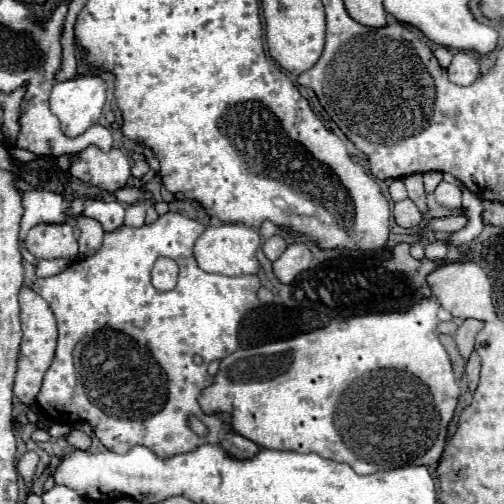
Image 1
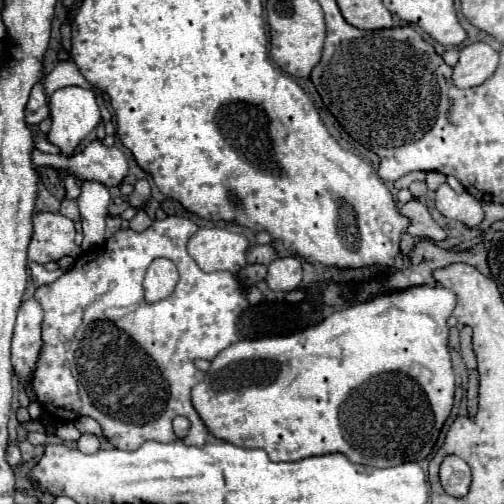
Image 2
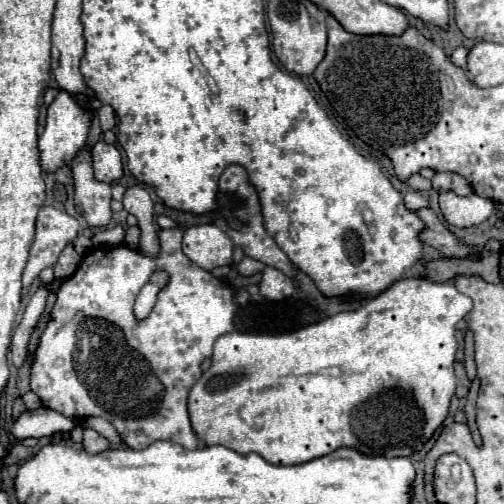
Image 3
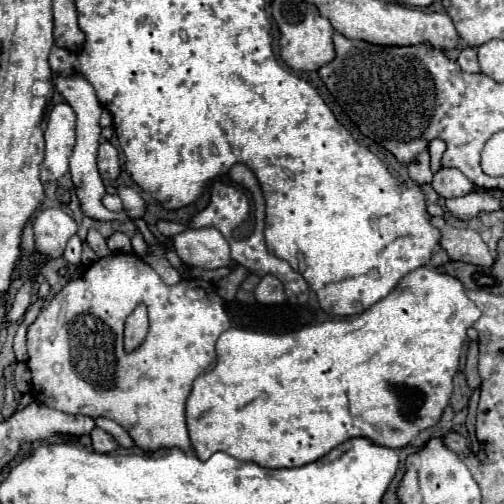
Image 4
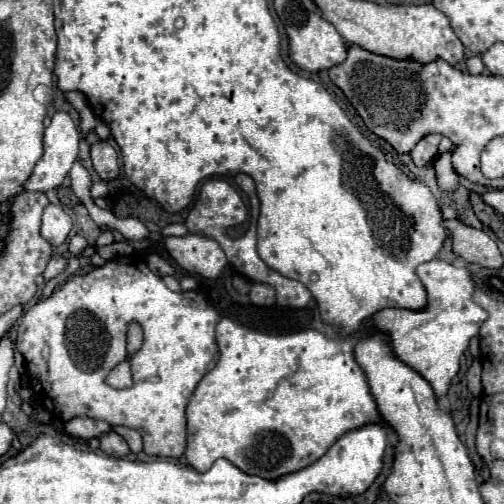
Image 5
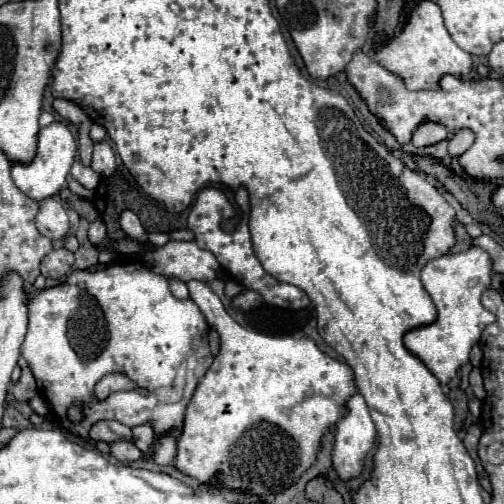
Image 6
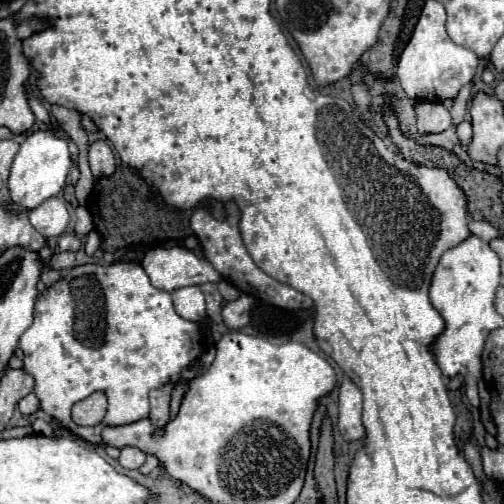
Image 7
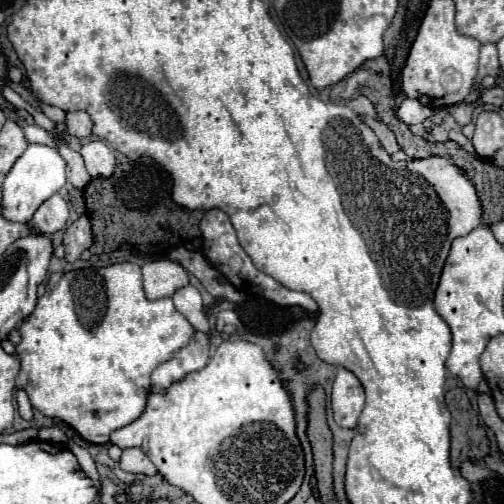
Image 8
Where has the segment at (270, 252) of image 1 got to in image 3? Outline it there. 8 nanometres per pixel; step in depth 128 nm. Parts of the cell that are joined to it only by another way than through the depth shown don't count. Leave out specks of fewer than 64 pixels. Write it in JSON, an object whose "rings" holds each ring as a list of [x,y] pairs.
{"rings":[[[244,256],[244,260],[238,264],[238,272],[244,274],[244,276],[252,276],[252,274],[256,274],[256,272],[262,272],[264,268],[266,268],[264,262],[254,260],[254,258],[250,258],[250,256]]]}

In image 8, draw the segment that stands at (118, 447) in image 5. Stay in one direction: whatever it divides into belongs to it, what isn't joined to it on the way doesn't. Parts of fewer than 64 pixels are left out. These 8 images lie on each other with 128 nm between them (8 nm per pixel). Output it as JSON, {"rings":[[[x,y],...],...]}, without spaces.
{"rings":[[[126,448],[120,458],[120,468],[126,472],[142,472],[146,476],[156,474],[156,466],[150,462],[150,458],[140,448]]]}

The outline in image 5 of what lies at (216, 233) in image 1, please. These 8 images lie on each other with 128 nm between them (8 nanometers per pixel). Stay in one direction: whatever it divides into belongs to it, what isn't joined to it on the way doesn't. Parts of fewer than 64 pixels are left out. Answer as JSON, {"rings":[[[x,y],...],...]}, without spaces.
{"rings":[[[186,234],[180,238],[170,236],[164,244],[176,264],[188,274],[198,274],[214,280],[228,264],[220,244],[206,234]]]}

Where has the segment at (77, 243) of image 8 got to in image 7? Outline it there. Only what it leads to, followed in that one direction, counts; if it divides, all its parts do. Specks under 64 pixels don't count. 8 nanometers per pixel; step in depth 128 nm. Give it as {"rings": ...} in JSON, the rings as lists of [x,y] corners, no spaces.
{"rings":[[[62,252],[62,254],[50,254],[50,268],[52,270],[66,270],[74,266],[74,252]]]}

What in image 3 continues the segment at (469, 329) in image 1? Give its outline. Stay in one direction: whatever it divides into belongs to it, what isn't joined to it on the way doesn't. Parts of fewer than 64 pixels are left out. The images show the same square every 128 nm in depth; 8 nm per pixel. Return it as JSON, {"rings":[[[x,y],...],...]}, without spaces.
{"rings":[[[468,330],[464,336],[464,366],[466,366],[466,374],[470,380],[476,378],[476,364],[474,364],[474,338],[472,332]]]}

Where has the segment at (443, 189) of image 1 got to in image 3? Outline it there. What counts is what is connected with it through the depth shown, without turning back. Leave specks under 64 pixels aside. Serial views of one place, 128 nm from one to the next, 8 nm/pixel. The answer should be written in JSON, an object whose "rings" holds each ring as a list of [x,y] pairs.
{"rings":[[[452,190],[440,192],[440,210],[448,224],[458,228],[470,228],[482,224],[492,212],[494,204],[488,198],[480,198],[476,194],[458,196]]]}

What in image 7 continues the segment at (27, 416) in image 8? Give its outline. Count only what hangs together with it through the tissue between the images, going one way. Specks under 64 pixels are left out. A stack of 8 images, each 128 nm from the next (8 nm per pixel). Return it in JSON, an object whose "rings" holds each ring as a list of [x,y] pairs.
{"rings":[[[28,394],[26,398],[22,398],[20,402],[18,402],[18,408],[20,408],[20,412],[22,414],[34,414],[38,408],[40,408],[40,400],[38,400],[38,396],[36,394]]]}

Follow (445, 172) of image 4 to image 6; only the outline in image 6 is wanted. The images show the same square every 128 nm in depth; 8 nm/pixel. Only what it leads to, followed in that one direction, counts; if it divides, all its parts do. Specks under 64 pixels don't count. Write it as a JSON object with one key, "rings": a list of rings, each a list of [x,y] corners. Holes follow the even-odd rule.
{"rings":[[[462,130],[462,132],[458,132],[452,140],[450,140],[450,146],[448,146],[448,154],[454,158],[454,156],[460,156],[460,154],[464,154],[470,146],[472,146],[472,142],[474,142],[474,134],[472,132],[468,132],[468,130]],[[460,134],[466,134],[464,138],[460,138]],[[468,134],[470,134],[470,138],[468,138]]]}

